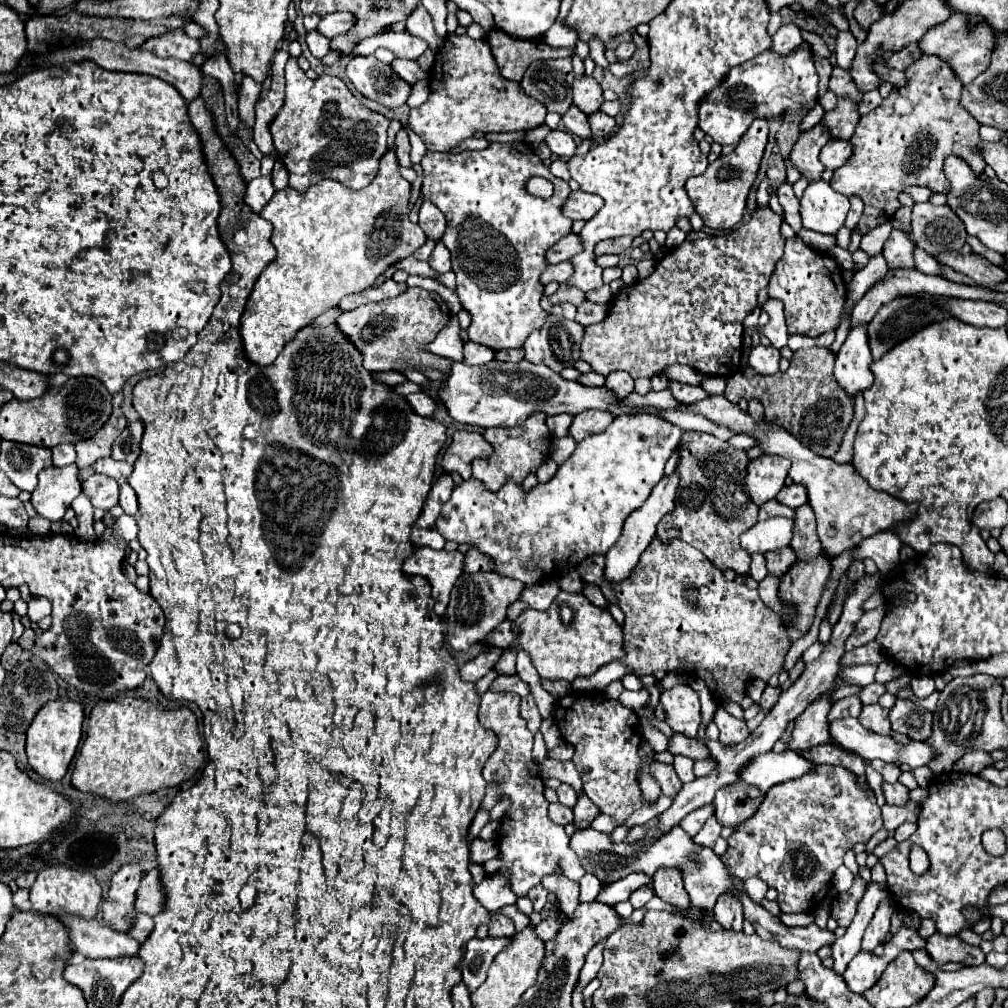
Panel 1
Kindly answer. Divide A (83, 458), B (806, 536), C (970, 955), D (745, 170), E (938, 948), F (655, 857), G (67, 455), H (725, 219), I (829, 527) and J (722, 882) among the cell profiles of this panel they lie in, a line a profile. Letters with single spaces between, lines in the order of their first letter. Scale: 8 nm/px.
A
B
C E
D H
F J
G
I

